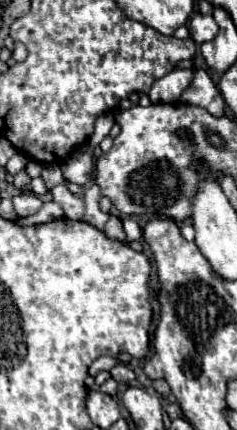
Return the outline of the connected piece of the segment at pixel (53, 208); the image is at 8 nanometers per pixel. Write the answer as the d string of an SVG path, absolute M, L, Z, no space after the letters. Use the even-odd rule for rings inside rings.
M52 199L52 201L46 201L38 213L30 215L30 217L24 217L24 219L16 219L16 223L20 227L26 227L26 225L40 225L40 223L48 223L52 219L60 219L64 217L64 211L62 207Z

